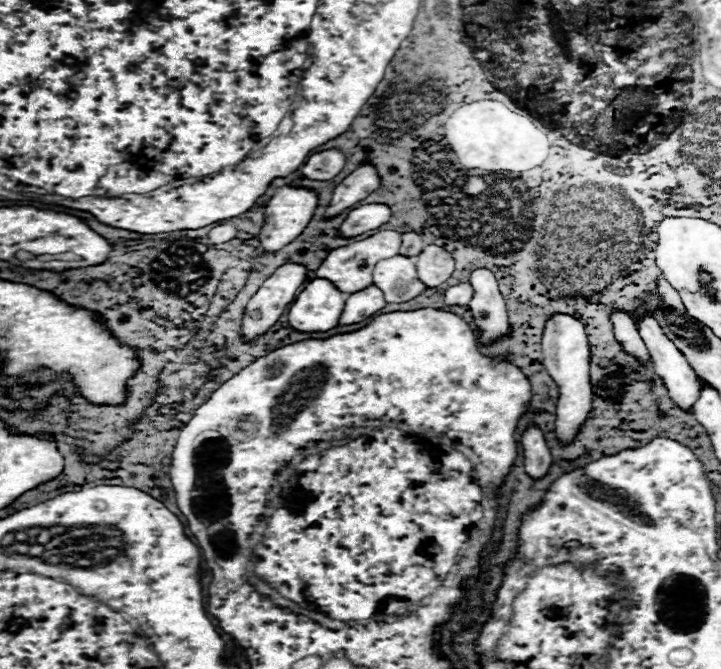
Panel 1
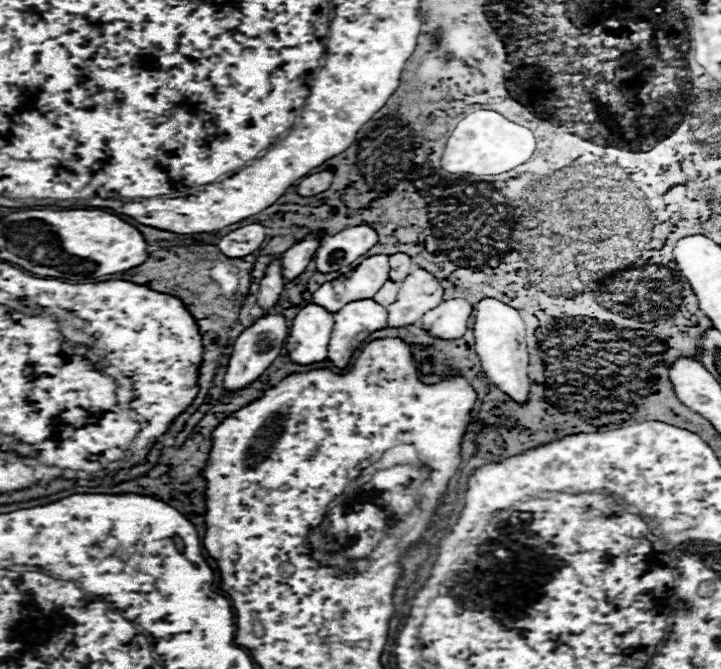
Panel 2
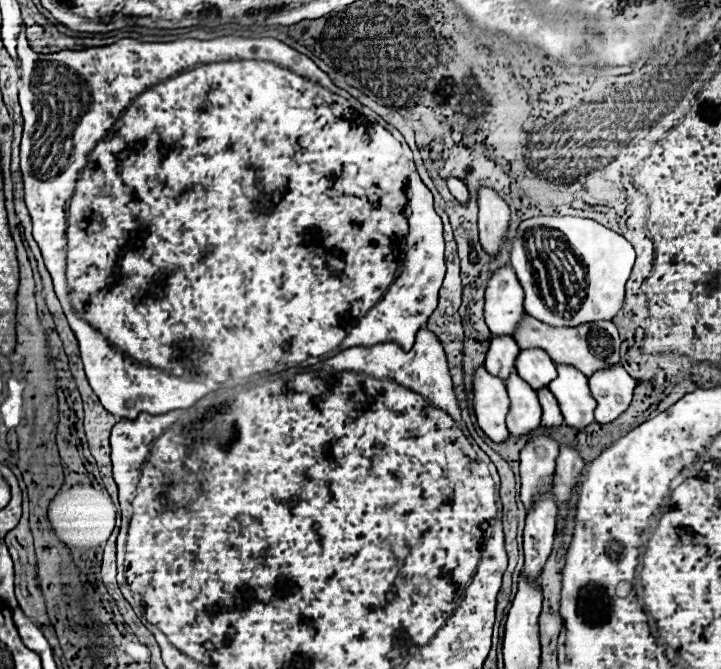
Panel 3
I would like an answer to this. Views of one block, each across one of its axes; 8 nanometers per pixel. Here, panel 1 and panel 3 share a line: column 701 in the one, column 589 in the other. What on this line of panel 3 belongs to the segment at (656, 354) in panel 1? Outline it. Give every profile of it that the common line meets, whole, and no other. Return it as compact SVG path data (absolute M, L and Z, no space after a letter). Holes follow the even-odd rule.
M614 364L602 370L596 370L588 378L590 394L596 400L594 416L598 422L612 422L622 414L630 400L632 390L636 382L628 376L628 372L622 368L622 364Z

